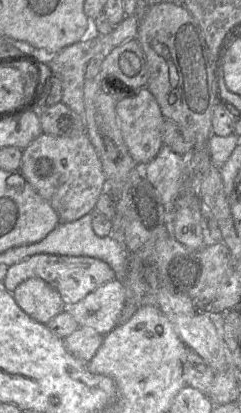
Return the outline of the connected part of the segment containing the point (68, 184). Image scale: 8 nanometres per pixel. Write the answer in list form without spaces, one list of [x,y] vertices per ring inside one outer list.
[[[42,133],[22,151],[18,171],[32,188],[54,209],[59,217],[59,223],[76,221],[92,212],[95,209],[100,194],[106,190],[106,176],[100,158],[87,133],[70,137]]]

